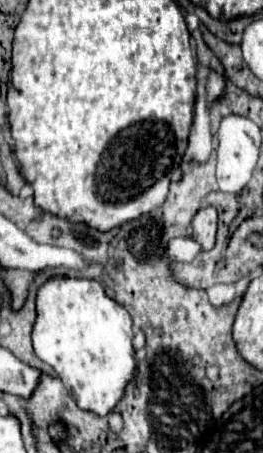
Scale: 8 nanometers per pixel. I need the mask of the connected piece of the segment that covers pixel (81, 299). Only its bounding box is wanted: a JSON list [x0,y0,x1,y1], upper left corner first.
[33,277,137,417]

